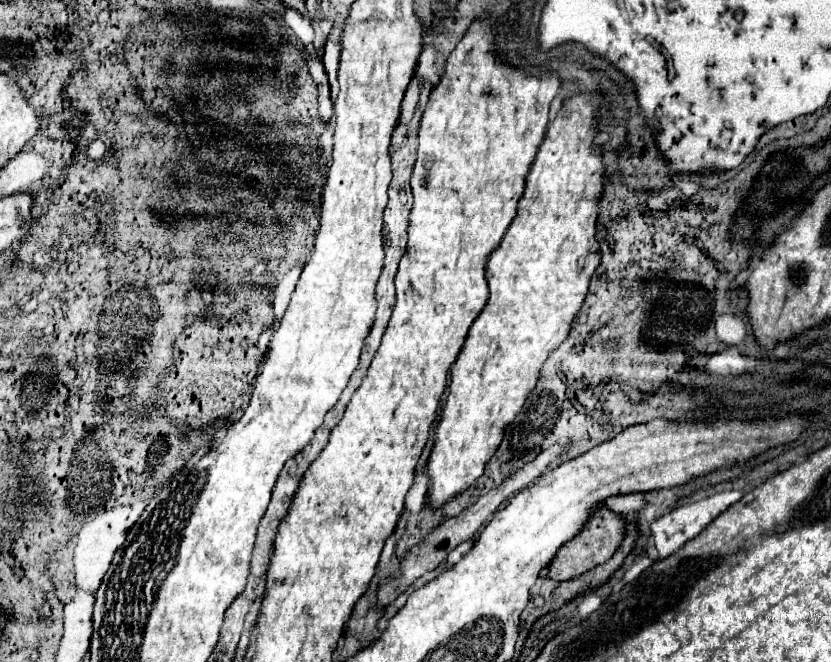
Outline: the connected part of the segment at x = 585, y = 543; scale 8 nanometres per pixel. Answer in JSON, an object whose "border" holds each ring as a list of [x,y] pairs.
{"border":[[[600,508],[598,512],[592,514],[592,520],[588,520],[588,524],[584,526],[584,532],[580,532],[580,536],[576,536],[576,540],[570,540],[568,544],[564,544],[564,548],[560,548],[560,552],[556,554],[556,560],[550,564],[550,572],[548,576],[552,580],[572,580],[604,562],[608,562],[614,552],[620,548],[622,540],[626,538],[626,520],[622,518],[622,514],[608,510],[608,508]]]}

